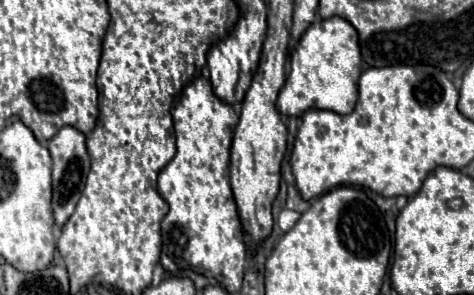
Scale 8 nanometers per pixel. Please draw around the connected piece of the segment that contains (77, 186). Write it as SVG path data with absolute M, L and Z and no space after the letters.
M64 126L64 128L60 128L60 132L54 138L48 140L48 152L54 162L52 212L54 212L56 226L62 228L66 224L66 220L72 216L72 212L76 210L76 204L84 192L84 184L86 184L86 178L90 172L90 162L88 162L88 152L86 152L86 136L72 126Z

